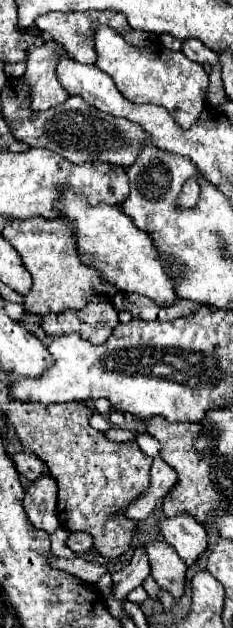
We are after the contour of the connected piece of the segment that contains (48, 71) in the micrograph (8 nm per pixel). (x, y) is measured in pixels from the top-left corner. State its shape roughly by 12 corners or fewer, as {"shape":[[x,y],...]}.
{"shape":[[54,41],[28,49],[24,79],[32,111],[68,99],[56,65],[68,53]]}

